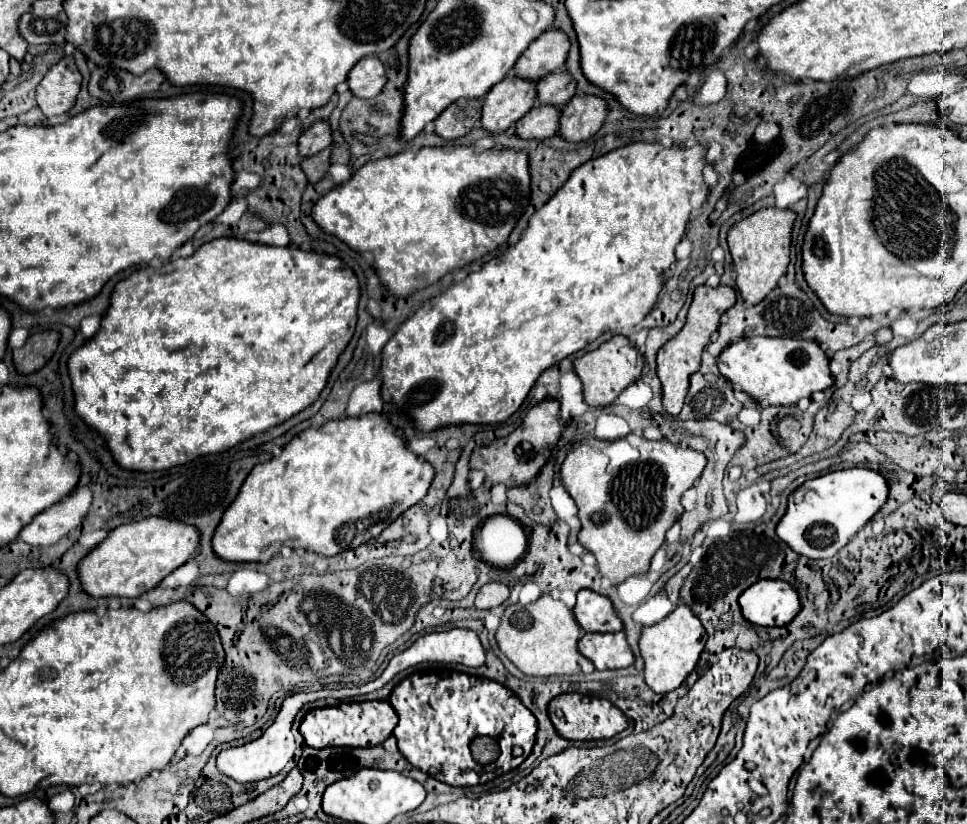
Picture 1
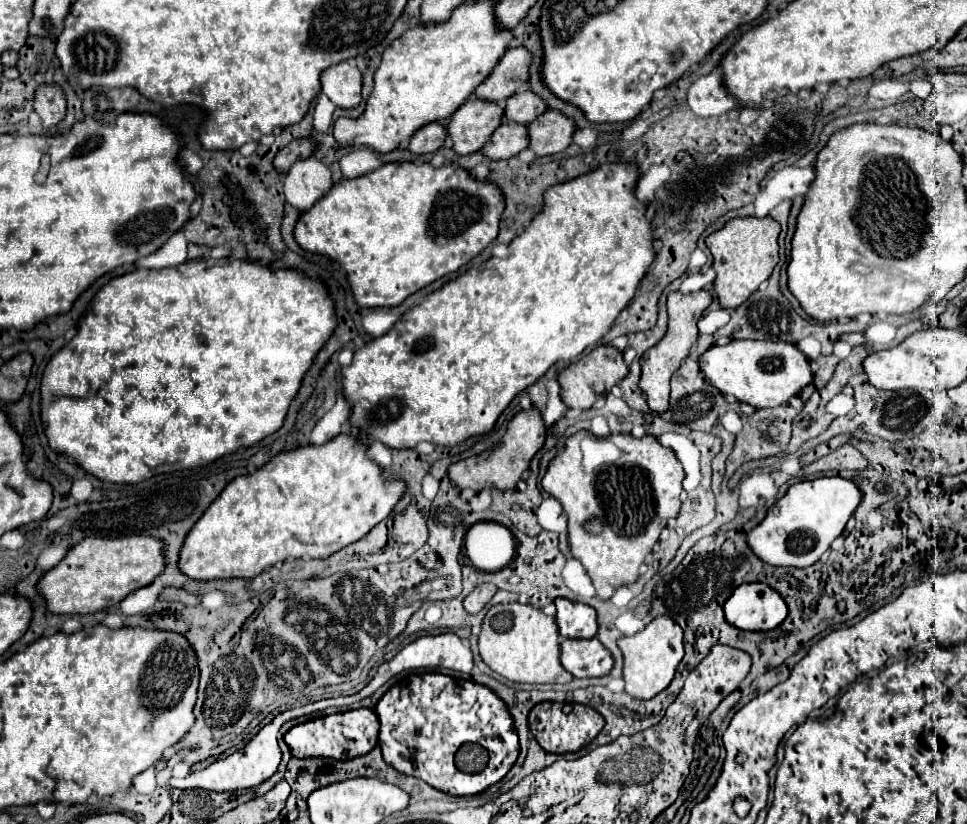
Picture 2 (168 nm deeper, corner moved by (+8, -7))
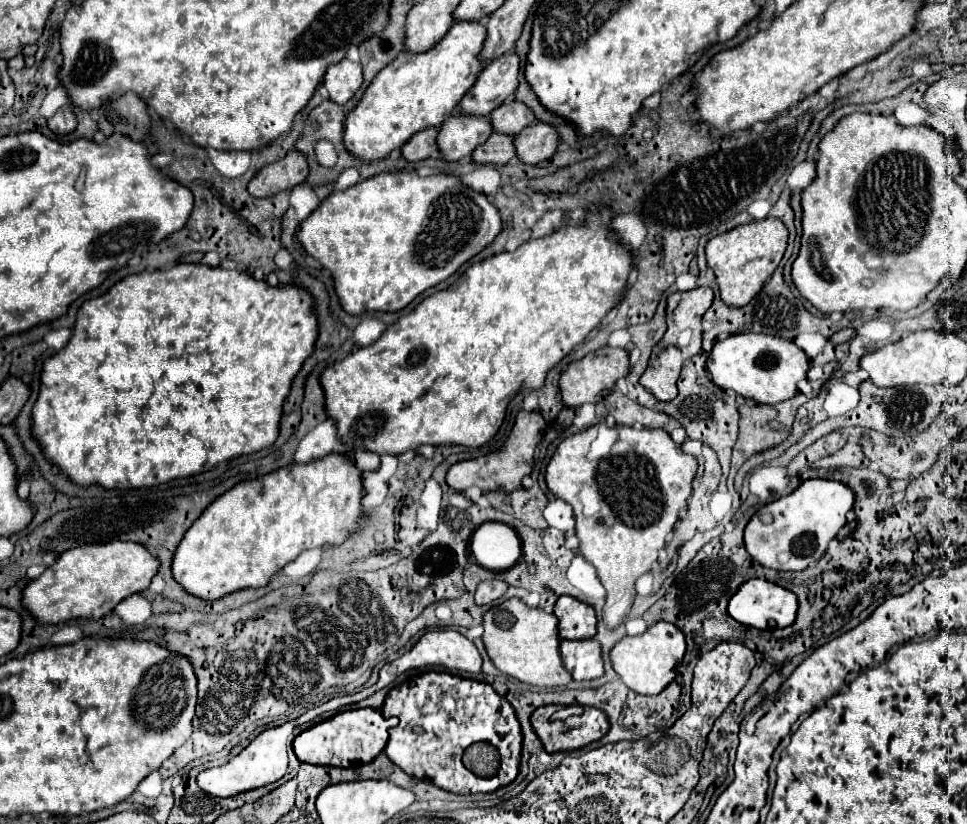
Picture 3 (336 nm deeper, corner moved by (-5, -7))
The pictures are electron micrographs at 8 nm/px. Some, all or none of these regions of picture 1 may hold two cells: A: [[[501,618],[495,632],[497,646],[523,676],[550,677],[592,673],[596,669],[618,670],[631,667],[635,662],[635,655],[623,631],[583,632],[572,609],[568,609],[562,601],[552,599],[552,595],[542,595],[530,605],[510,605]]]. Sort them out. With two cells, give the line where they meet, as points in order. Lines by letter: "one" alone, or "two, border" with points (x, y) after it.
A: two, border (583, 632), (577, 641), (577, 648), (596, 668)

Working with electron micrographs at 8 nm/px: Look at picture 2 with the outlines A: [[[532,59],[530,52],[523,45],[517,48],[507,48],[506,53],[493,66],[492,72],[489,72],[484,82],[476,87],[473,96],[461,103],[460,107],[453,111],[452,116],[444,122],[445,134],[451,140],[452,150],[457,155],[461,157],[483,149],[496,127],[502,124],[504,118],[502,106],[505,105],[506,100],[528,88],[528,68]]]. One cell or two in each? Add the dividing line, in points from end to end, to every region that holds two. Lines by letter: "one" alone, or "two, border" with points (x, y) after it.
A: two, border (473, 96), (490, 102), (494, 101), (501, 106)

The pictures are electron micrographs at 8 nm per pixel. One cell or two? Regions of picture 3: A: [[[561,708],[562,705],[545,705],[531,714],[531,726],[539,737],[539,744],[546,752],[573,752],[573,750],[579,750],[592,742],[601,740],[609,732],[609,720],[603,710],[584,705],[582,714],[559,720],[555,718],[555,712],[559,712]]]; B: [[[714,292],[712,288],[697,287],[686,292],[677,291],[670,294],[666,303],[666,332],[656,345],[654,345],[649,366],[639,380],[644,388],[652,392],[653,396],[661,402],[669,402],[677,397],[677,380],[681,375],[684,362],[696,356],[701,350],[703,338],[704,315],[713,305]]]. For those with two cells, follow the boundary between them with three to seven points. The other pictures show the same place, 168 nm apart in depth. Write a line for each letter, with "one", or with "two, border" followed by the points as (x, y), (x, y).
A: one
B: one

